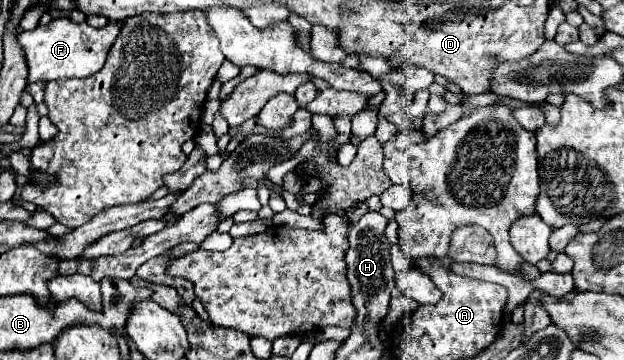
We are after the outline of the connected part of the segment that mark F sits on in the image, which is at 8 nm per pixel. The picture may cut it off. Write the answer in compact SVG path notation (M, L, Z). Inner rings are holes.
M67 17L53 19L49 25L39 25L35 31L23 31L17 35L29 65L29 83L53 81L67 77L95 75L103 65L109 49L113 47L123 21L109 21L105 27L95 29L87 23L73 23ZM57 75L57 77L53 77Z

